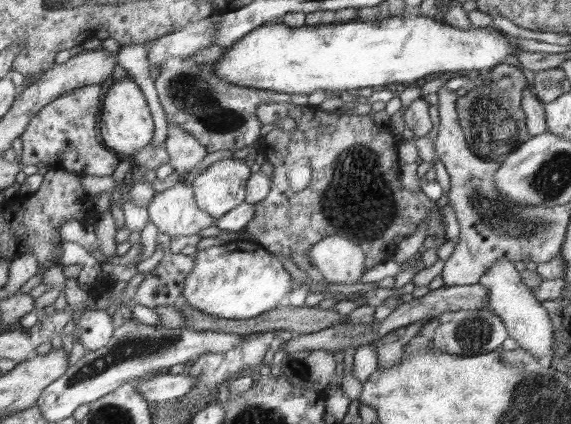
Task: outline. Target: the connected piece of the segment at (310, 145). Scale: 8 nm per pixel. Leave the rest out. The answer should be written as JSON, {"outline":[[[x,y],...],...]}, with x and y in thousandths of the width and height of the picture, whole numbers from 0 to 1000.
{"outline":[[[513,248],[506,271],[517,281],[517,302],[501,309],[482,300],[461,323],[457,354],[480,392],[475,443],[469,460],[447,481],[447,512],[429,538],[466,590],[490,608],[510,608],[515,597],[525,594],[543,606],[543,585],[550,585],[557,568],[580,554],[599,554],[634,585],[639,634],[646,637],[662,620],[680,616],[701,564],[718,559],[725,526],[732,535],[746,512],[753,517],[750,559],[762,557],[764,573],[785,568],[764,474],[750,467],[741,450],[720,453],[701,436],[694,321],[680,309],[680,300],[655,288],[651,274],[611,271],[599,259],[576,264],[559,250]]]}

